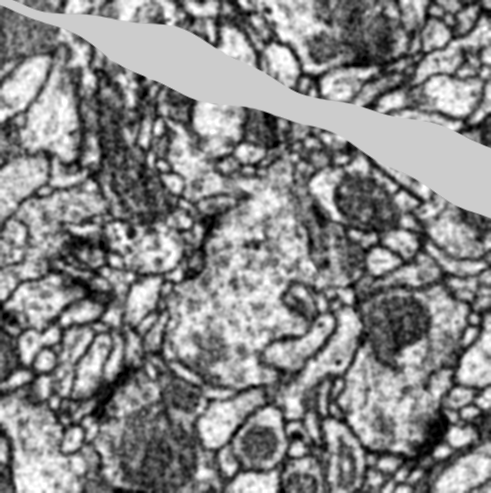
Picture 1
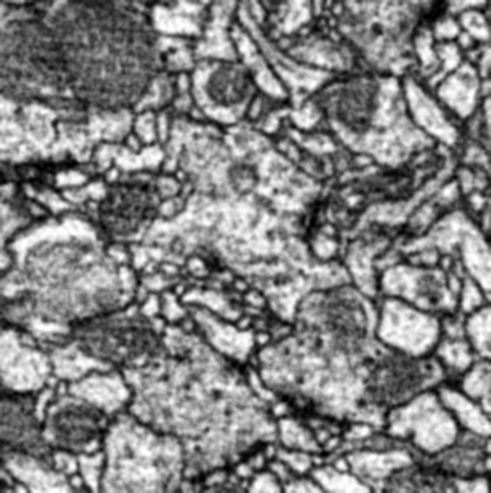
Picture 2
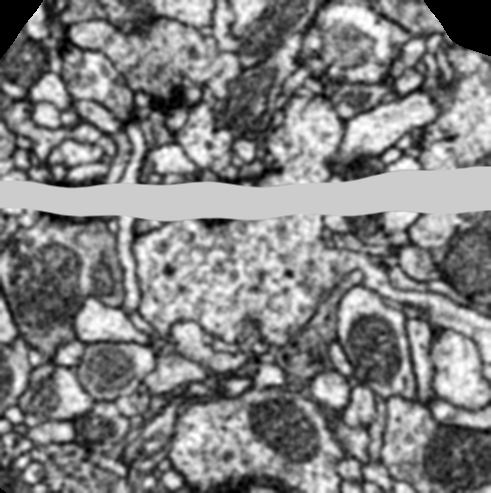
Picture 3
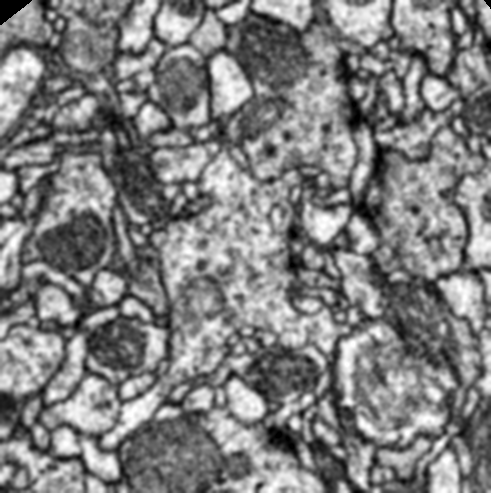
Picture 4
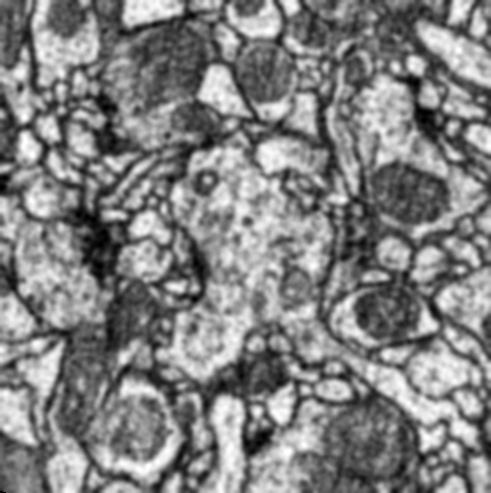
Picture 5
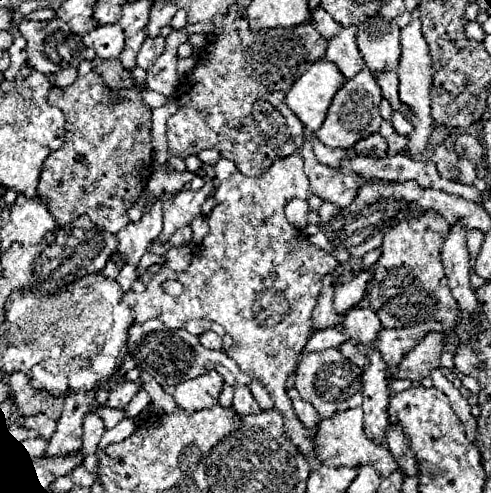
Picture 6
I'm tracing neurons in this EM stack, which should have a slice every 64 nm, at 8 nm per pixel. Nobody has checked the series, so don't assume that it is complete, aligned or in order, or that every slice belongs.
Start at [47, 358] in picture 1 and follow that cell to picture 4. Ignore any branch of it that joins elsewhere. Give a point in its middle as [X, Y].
[401, 59]

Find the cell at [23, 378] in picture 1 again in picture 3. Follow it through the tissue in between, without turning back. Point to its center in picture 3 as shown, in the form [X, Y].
[13, 92]

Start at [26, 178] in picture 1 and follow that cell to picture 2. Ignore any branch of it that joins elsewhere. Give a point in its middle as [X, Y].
[143, 471]

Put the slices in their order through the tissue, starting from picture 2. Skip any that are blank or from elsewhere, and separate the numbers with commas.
2, 6, 4, 5, 3, 1

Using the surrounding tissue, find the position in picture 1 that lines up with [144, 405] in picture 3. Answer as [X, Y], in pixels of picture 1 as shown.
[308, 439]

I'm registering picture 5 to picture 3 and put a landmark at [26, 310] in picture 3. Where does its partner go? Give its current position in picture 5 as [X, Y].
[173, 33]

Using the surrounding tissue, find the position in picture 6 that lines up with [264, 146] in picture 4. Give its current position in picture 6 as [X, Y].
[257, 145]

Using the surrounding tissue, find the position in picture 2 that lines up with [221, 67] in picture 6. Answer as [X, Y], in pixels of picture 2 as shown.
[343, 402]

